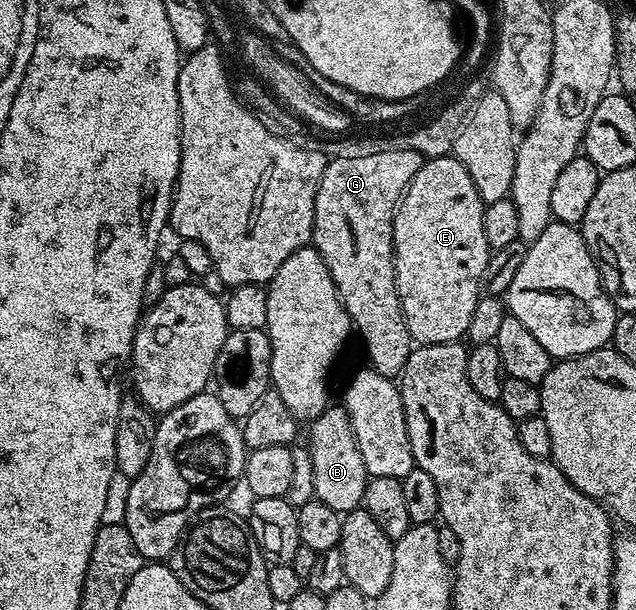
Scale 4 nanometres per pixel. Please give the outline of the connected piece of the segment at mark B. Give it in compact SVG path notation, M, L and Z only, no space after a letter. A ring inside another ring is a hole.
M327 406L311 422L307 447L311 454L311 466L315 466L315 497L323 501L331 510L347 513L362 507L365 499L367 473L363 466L363 454L355 442L351 430L351 418L344 407Z

